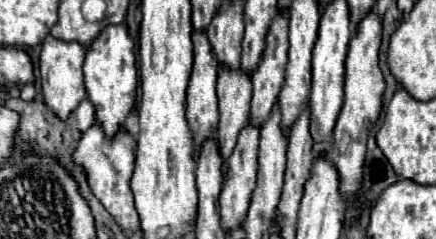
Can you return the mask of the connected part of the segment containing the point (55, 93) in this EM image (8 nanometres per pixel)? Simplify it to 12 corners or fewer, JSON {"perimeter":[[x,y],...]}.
{"perimeter":[[46,36],[44,102],[62,120],[84,98],[84,46]]}

